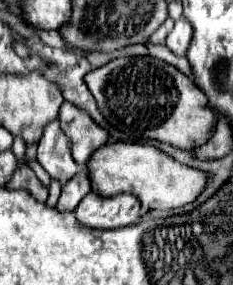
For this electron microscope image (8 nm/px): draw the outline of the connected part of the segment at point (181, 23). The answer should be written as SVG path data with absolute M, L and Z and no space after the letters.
M180 17L166 39L166 47L176 55L186 55L190 39L192 39L192 25L188 23L186 17Z

